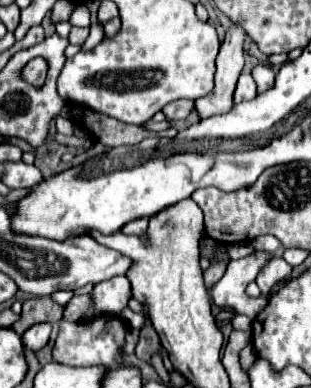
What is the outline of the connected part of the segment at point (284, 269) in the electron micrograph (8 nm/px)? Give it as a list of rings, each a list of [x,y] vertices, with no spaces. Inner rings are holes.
[[[274,255],[268,261],[268,265],[264,265],[264,269],[260,269],[260,273],[256,277],[256,283],[258,283],[260,291],[262,291],[262,295],[268,295],[270,289],[276,283],[284,281],[286,277],[290,277],[290,273],[292,273],[292,265],[288,265],[280,255]]]

